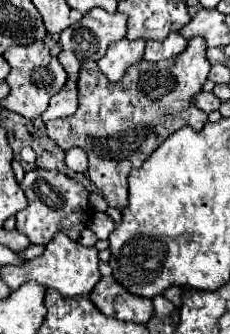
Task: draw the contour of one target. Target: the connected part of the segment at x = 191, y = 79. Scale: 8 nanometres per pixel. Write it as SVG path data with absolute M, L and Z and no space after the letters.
M195 37L189 41L187 49L179 53L179 57L171 57L167 61L137 61L127 69L121 81L111 83L101 71L79 71L79 109L71 117L53 119L47 121L47 133L61 149L81 147L85 149L89 157L89 179L91 183L103 193L109 207L117 207L119 211L127 205L127 177L133 169L139 169L143 161L177 129L191 125L193 129L201 129L207 121L207 113L195 107L195 95L201 91L203 83L207 81L207 73L211 69L207 57L205 57L205 41L201 37Z

